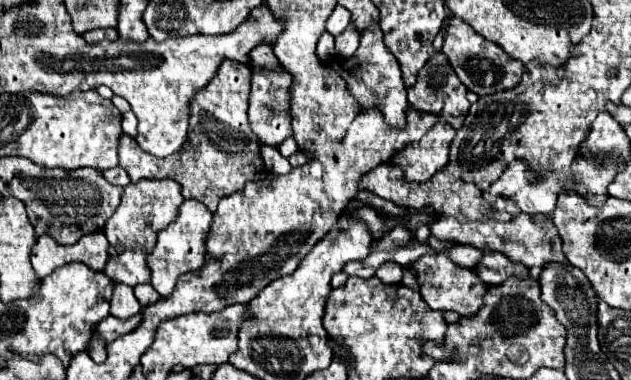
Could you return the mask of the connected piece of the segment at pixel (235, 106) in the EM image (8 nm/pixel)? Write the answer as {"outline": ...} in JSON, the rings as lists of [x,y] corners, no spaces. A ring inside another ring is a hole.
{"outline":[[[225,59],[217,75],[191,99],[189,105],[189,139],[181,147],[181,153],[165,159],[143,155],[143,149],[129,135],[119,139],[119,165],[127,171],[129,179],[175,179],[183,187],[185,199],[197,199],[213,213],[221,197],[237,193],[249,181],[257,181],[265,175],[265,165],[259,159],[259,141],[253,137],[247,121],[247,101],[251,89],[251,69],[239,61]]]}

